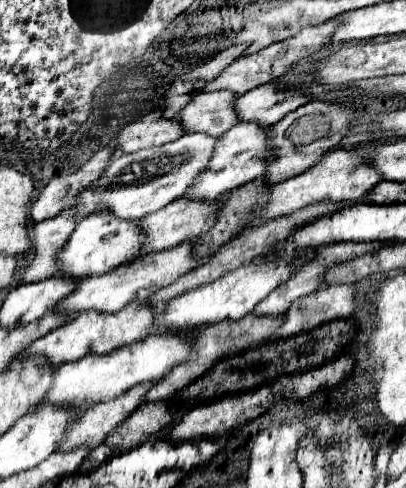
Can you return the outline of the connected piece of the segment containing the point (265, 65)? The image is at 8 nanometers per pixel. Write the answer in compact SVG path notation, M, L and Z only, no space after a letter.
M326 22L326 24L322 24L322 26L302 28L302 30L300 30L296 36L292 36L292 38L286 38L286 40L282 40L282 42L276 42L276 44L272 44L272 46L268 46L268 48L256 52L256 54L250 54L250 56L246 56L246 58L234 60L234 62L232 62L230 66L226 66L214 80L206 82L204 88L192 90L192 94L194 94L194 92L196 92L196 94L198 94L198 92L214 92L214 90L232 90L232 92L236 92L236 94L242 94L242 92L248 92L248 90L252 90L252 88L256 88L256 86L262 86L262 84L266 84L266 82L272 82L274 78L286 74L288 68L290 68L290 64L294 64L296 60L300 60L300 58L304 58L304 56L308 56L308 54L312 54L312 52L316 52L316 50L320 50L322 46L326 46L326 38L328 38L328 34L332 34L332 30L334 30L334 24L332 24L332 22Z

